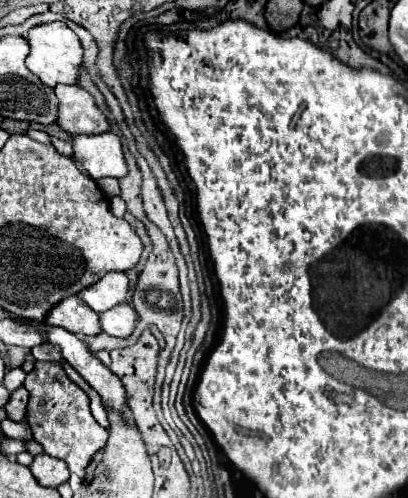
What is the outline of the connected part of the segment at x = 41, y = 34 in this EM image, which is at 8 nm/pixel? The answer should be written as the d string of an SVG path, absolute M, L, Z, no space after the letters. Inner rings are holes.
M43 23L35 25L29 29L25 41L29 43L29 55L25 59L29 71L37 75L45 85L55 87L57 83L77 83L79 79L79 67L81 67L81 57L83 49L77 39L77 35L65 25L65 23Z

